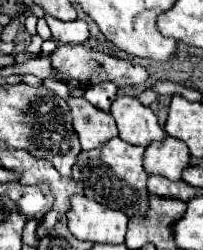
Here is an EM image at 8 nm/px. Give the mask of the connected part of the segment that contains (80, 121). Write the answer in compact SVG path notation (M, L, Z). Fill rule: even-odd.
M69 98L67 100L73 116L73 128L79 134L81 148L99 148L105 140L117 136L115 120L109 112L103 112L81 98Z

